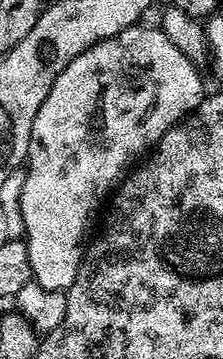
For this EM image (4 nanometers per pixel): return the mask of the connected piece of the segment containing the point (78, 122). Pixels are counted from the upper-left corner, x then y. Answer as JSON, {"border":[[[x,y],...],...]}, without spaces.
{"border":[[[136,26],[121,30],[119,36],[97,42],[93,47],[77,54],[77,58],[73,58],[73,62],[69,62],[69,66],[65,66],[65,70],[61,70],[61,74],[57,74],[57,82],[53,82],[45,102],[41,102],[41,106],[37,110],[37,118],[33,118],[33,130],[29,138],[29,150],[25,161],[27,181],[21,194],[21,218],[23,219],[23,231],[29,250],[29,266],[34,283],[40,284],[42,288],[50,292],[66,293],[71,283],[75,281],[75,275],[79,272],[79,261],[82,260],[85,251],[83,235],[86,234],[87,227],[91,224],[91,215],[99,207],[101,207],[100,209],[104,207],[105,201],[119,187],[123,177],[132,171],[136,161],[146,157],[158,144],[164,132],[168,132],[170,128],[174,128],[176,124],[180,123],[183,117],[188,116],[202,102],[205,95],[203,80],[199,77],[200,69],[192,64],[189,58],[185,58],[185,54],[181,54],[181,50],[177,50],[177,46],[173,46],[173,42],[169,42],[162,27],[143,27]]]}

